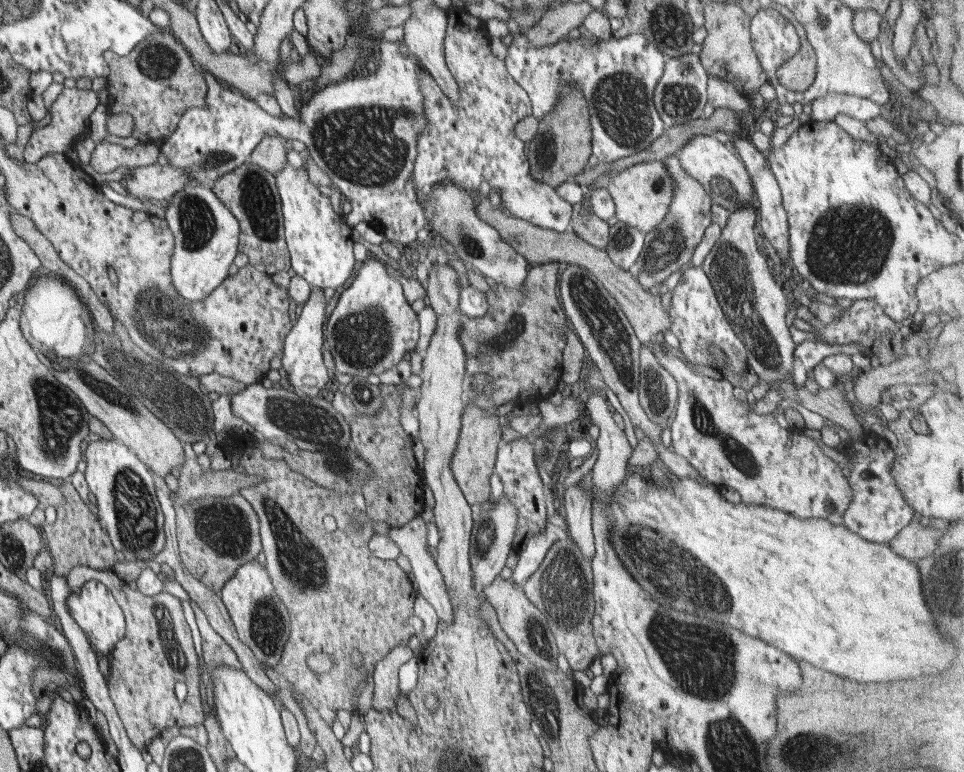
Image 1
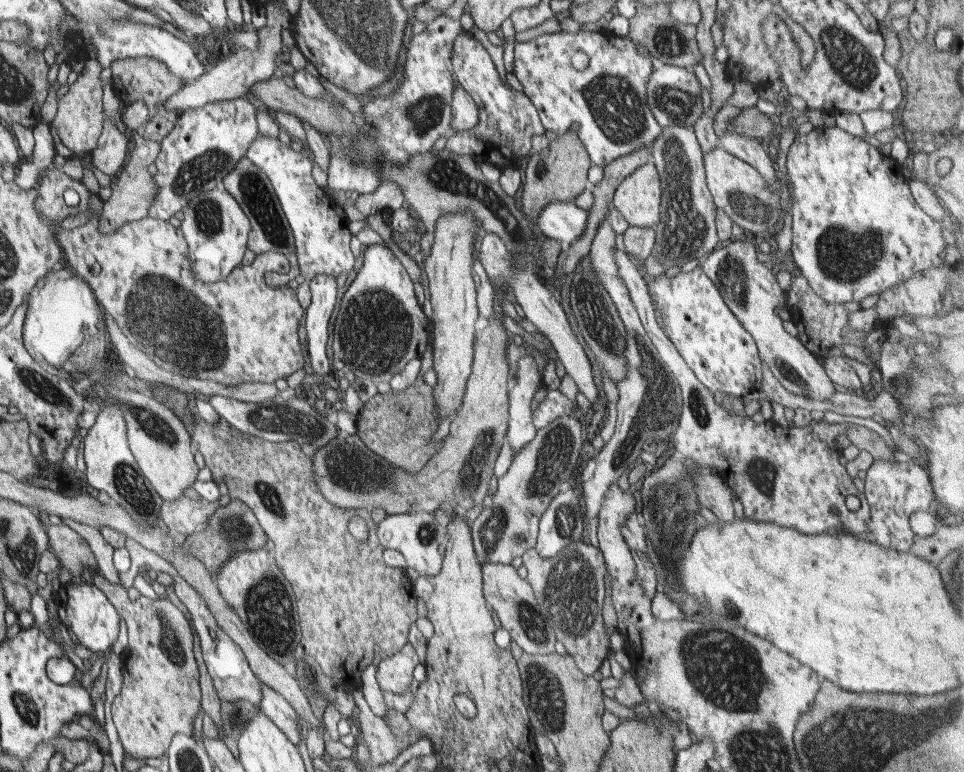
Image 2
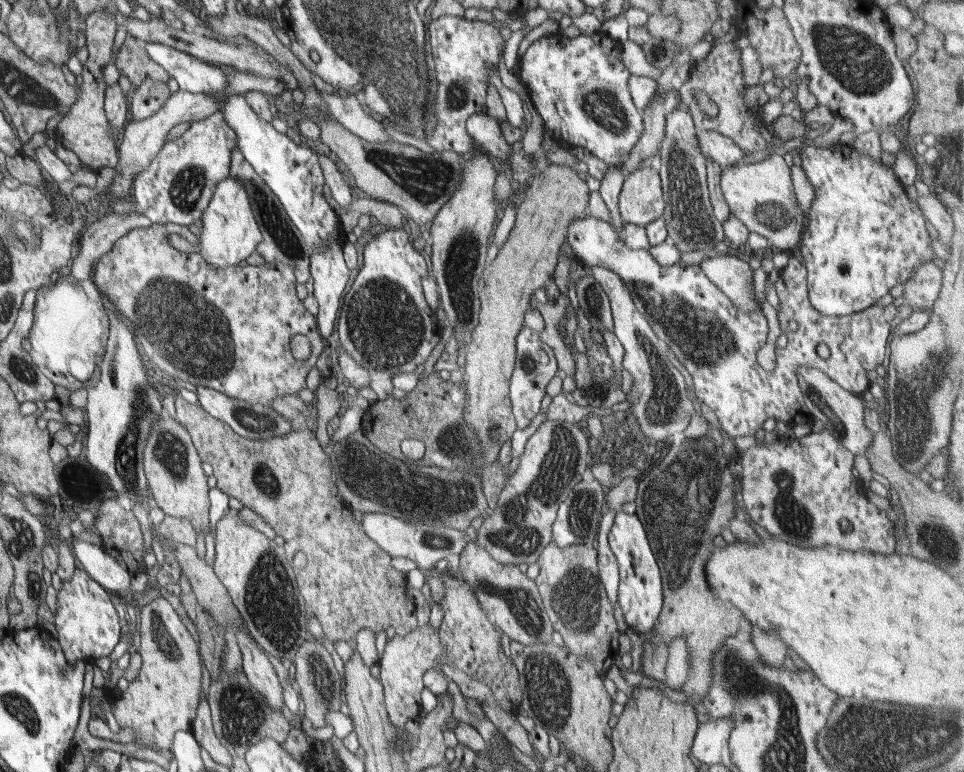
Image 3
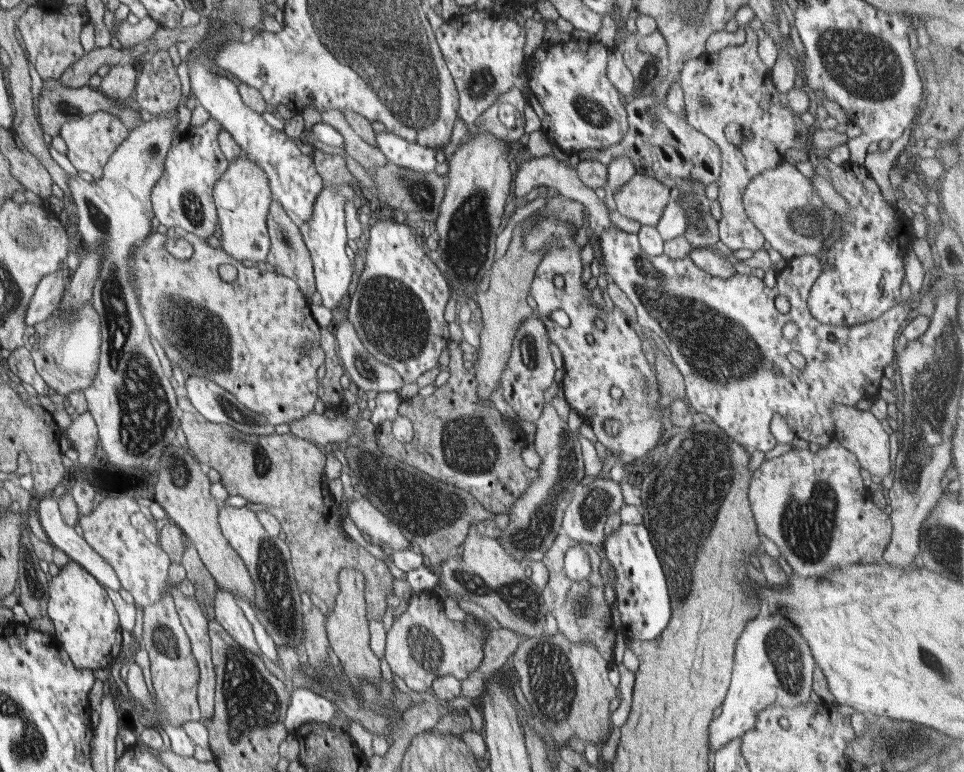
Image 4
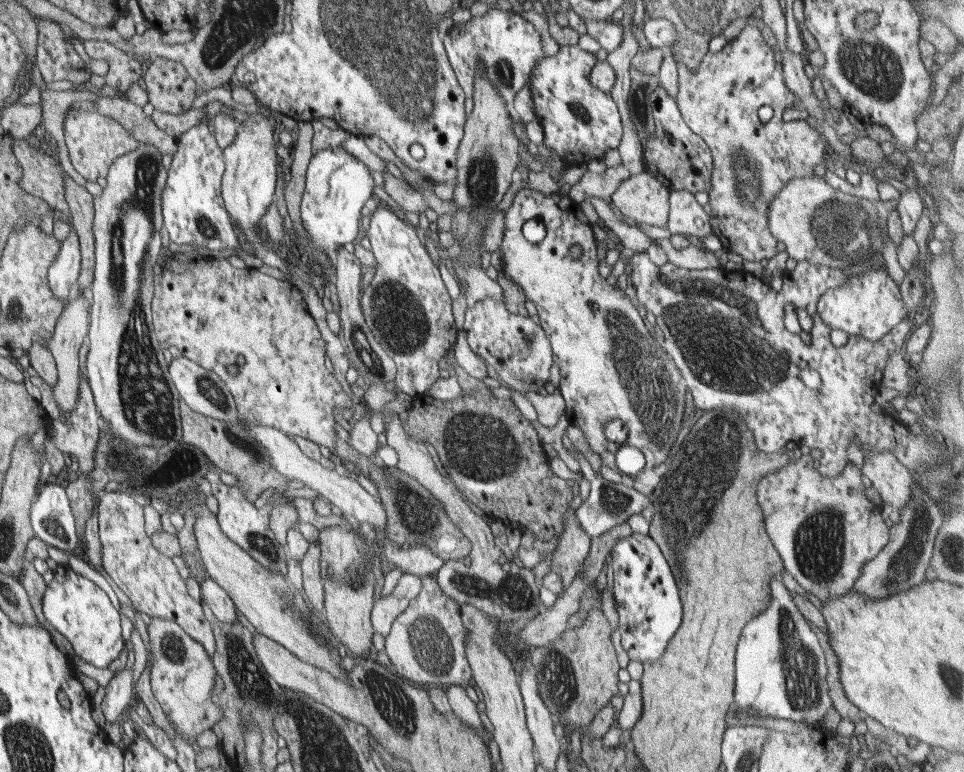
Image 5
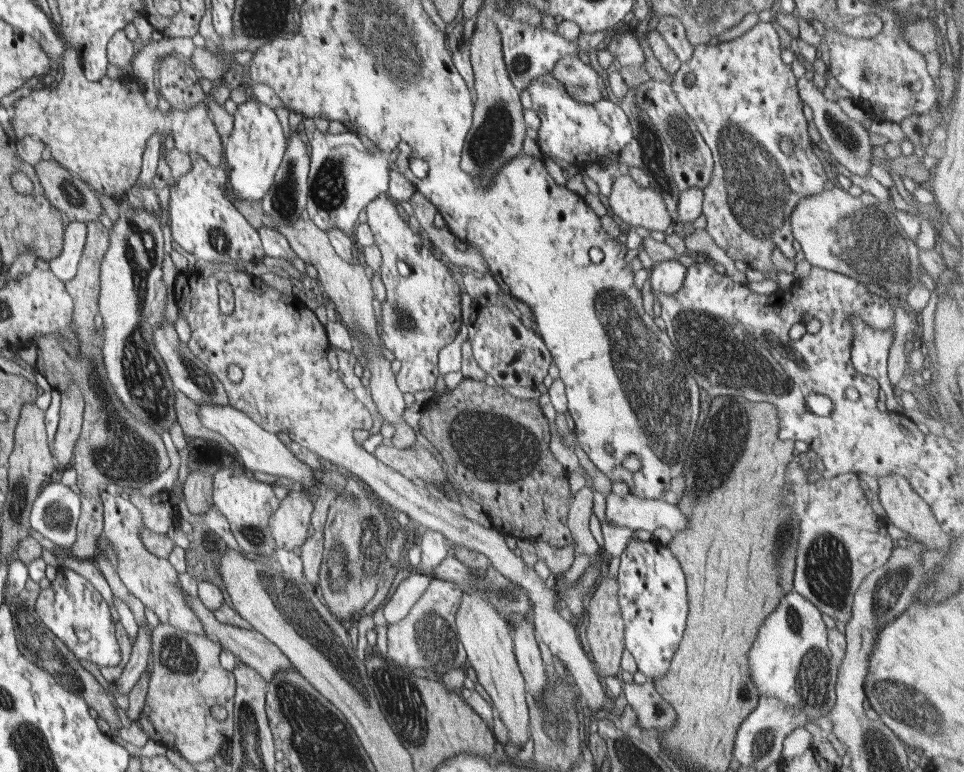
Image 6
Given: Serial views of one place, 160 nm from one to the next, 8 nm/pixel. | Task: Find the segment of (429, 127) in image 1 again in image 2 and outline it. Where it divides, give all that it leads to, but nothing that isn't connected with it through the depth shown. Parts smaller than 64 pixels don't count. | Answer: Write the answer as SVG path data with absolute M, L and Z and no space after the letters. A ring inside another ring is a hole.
M469 31L455 38L451 61L460 86L474 99L480 123L470 130L457 131L447 140L444 150L470 157L478 164L494 164L502 170L523 169L526 158L531 155L530 139L546 132L532 100L524 92L514 90L507 80L506 83L502 81L492 58ZM572 201L551 202L536 214L537 228L542 235L560 242L562 250L566 250L584 233L588 213Z

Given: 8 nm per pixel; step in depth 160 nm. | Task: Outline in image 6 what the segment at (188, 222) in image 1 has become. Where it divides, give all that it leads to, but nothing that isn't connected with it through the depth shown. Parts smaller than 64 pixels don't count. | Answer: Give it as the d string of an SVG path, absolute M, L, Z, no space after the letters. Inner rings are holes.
M252 97L244 104L238 104L238 110L233 116L232 133L227 136L224 144L224 166L232 194L245 201L262 200L274 182L287 148L286 138L274 109Z

